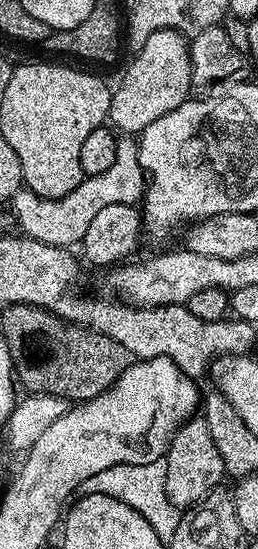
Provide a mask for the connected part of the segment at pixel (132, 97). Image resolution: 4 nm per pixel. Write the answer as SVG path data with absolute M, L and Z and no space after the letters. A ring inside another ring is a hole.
M160 30L147 36L143 48L136 50L132 57L121 83L113 90L108 117L112 129L125 136L140 135L147 124L155 124L167 112L175 112L175 108L189 101L194 89L189 42L178 30Z

